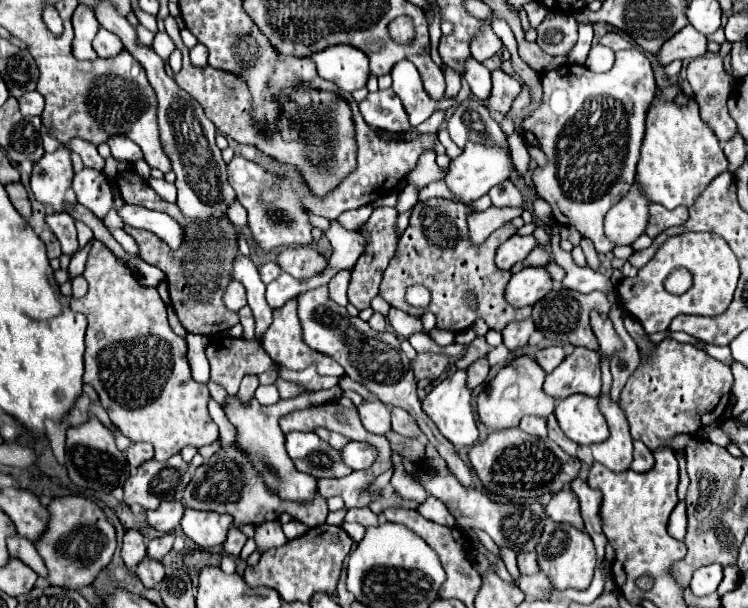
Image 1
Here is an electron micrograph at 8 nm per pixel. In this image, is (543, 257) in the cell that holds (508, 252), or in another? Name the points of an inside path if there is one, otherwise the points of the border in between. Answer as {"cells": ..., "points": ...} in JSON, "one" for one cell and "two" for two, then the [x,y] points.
{"cells":"two","points":[[510,271],[516,263],[524,261],[524,258],[536,246],[539,246]]}

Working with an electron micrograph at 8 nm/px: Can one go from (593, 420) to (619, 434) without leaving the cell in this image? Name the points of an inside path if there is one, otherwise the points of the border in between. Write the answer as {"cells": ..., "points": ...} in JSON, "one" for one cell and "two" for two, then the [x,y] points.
{"cells":"two","points":[[590,447],[592,444],[602,443],[610,437],[608,423],[599,409],[598,397]]}

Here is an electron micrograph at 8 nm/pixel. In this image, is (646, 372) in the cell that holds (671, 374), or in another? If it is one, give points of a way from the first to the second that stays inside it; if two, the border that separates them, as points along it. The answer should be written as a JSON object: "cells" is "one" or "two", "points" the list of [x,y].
{"cells":"one","points":[[658,363]]}

